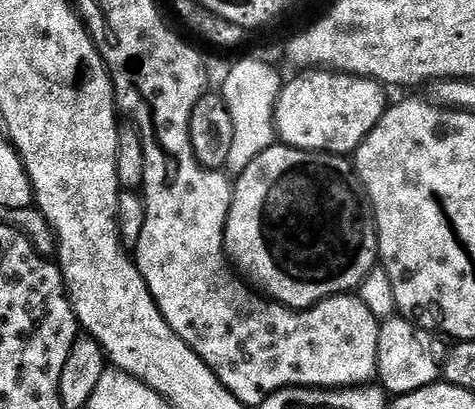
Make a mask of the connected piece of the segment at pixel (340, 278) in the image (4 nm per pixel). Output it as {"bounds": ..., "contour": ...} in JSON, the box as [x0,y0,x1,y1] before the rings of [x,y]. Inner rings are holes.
{"bounds":[224,147,378,311],"contour":[[[269,147],[235,180],[224,249],[233,268],[257,292],[294,311],[306,311],[332,295],[355,292],[378,263],[376,220],[355,166],[342,155]]]}

